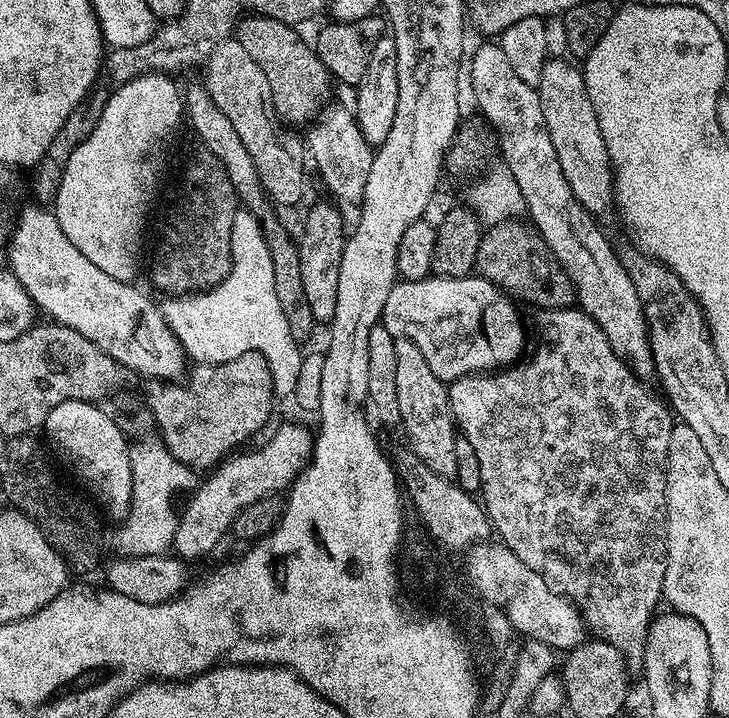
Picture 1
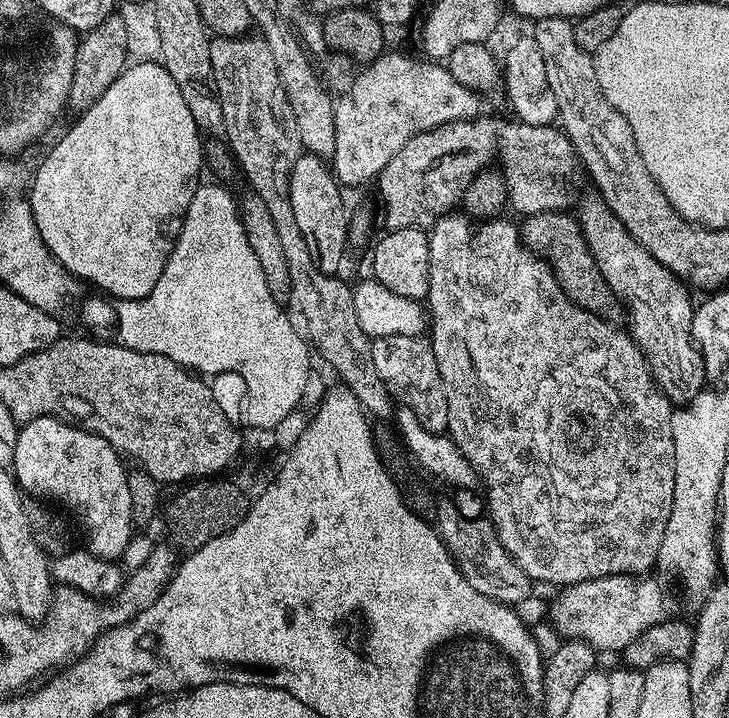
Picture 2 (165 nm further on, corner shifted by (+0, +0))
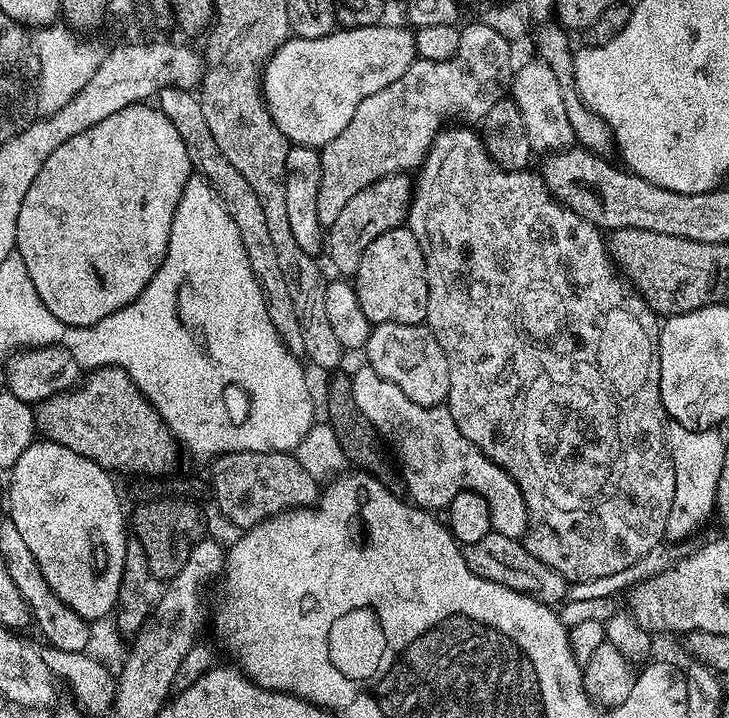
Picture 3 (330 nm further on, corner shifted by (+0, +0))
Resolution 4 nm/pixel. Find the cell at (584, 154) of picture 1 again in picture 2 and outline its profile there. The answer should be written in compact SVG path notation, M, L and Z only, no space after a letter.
M592 194L582 204L578 211L580 228L610 290L624 303L627 331L648 359L652 376L673 405L683 406L695 400L701 395L700 386L705 384L706 377L704 359L692 339L694 300L688 297L689 289L630 235L599 195Z

